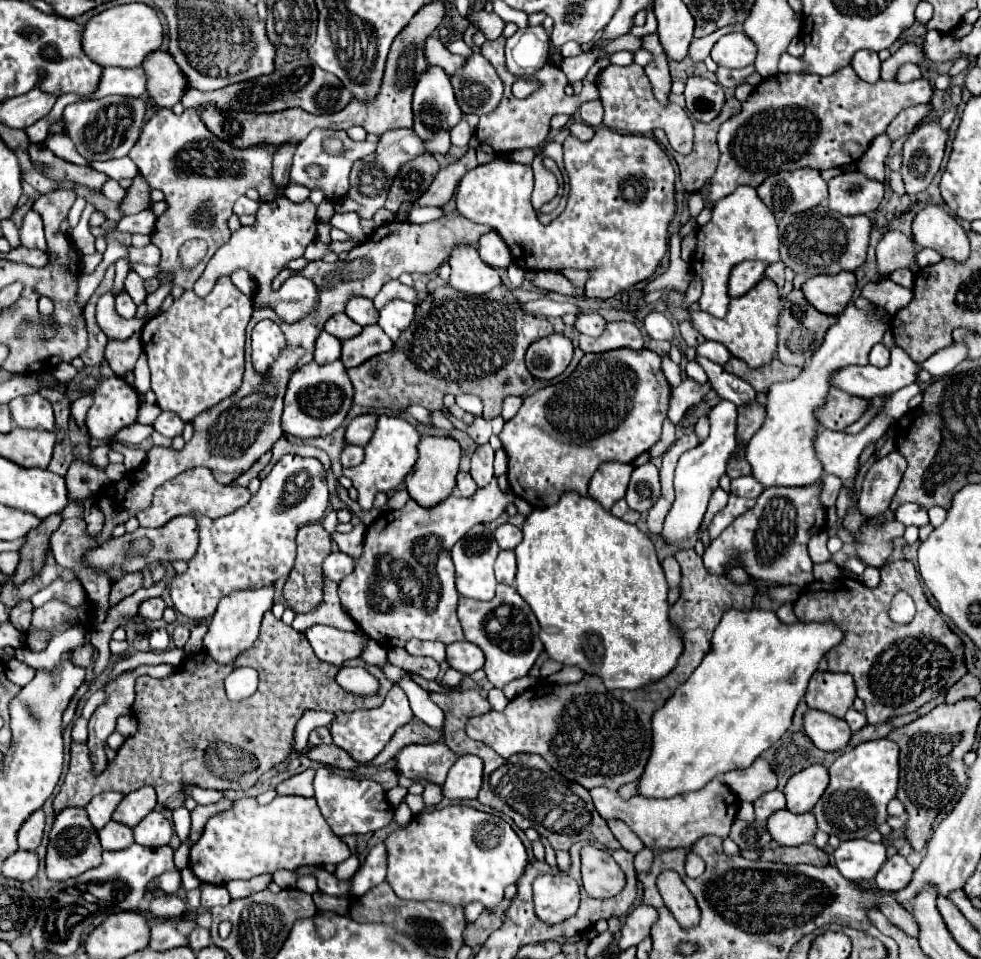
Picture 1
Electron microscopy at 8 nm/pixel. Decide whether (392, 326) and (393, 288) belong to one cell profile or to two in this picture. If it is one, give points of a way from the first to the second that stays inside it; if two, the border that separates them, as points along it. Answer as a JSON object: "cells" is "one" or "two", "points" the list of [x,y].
{"cells":"two","points":[[379,311],[383,309],[383,306],[385,306],[385,304],[388,304],[391,300],[394,299],[404,300],[416,304]]}

